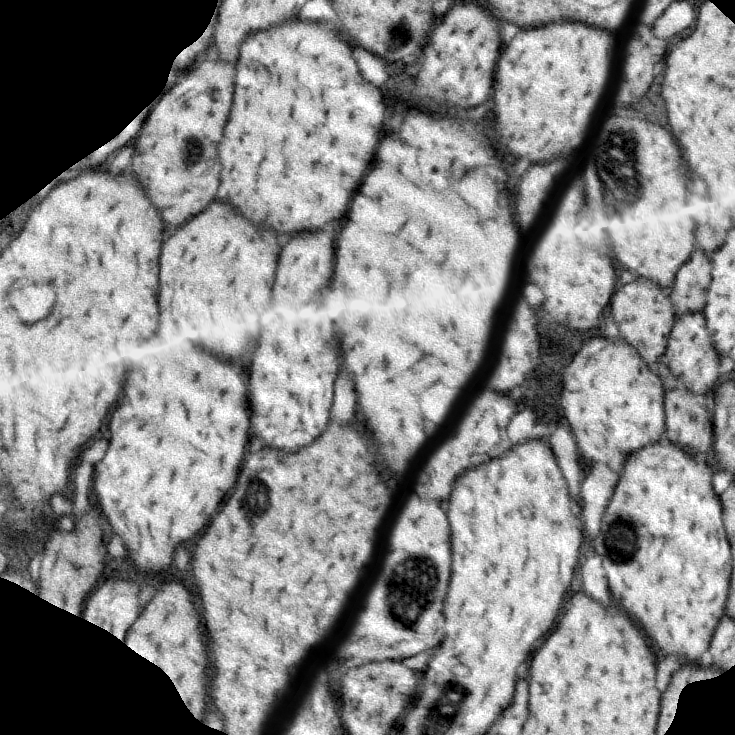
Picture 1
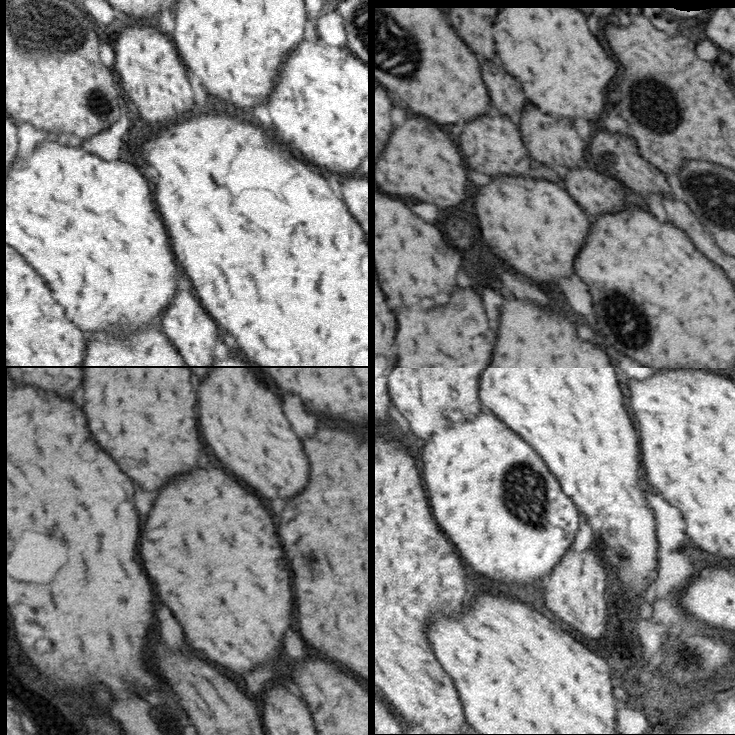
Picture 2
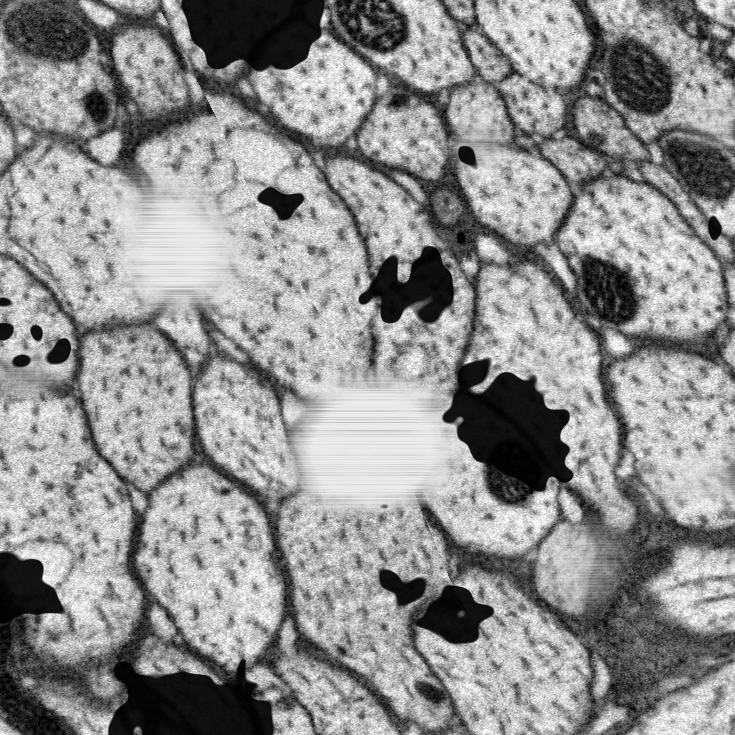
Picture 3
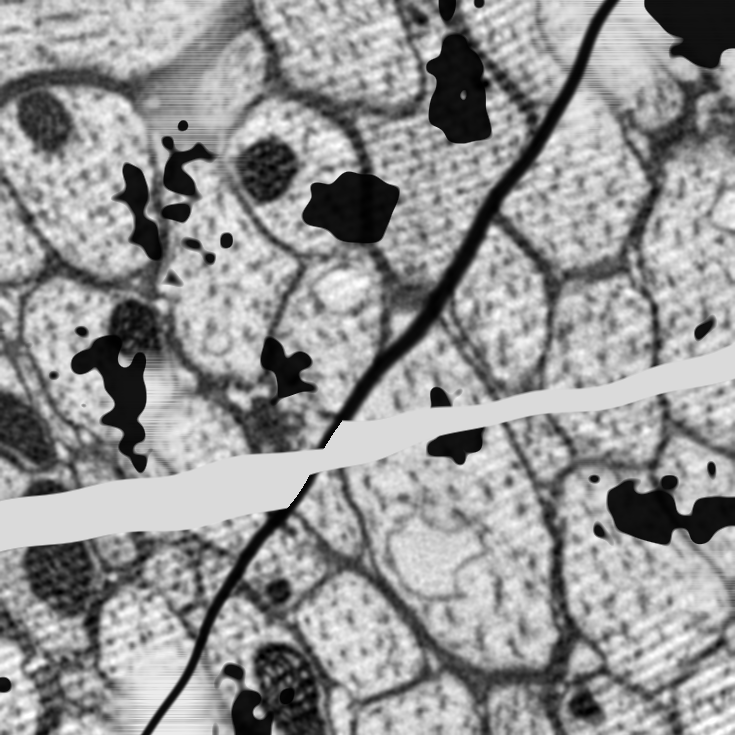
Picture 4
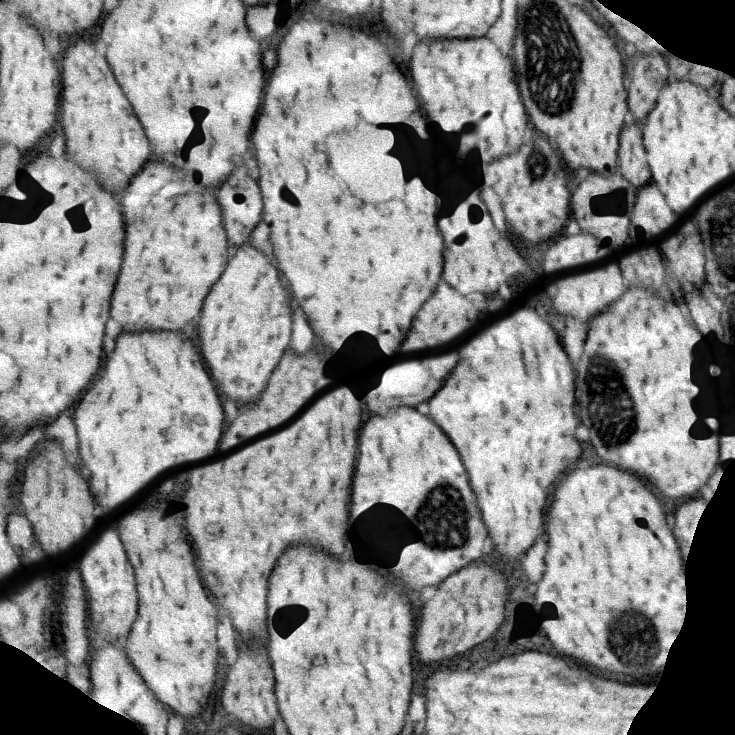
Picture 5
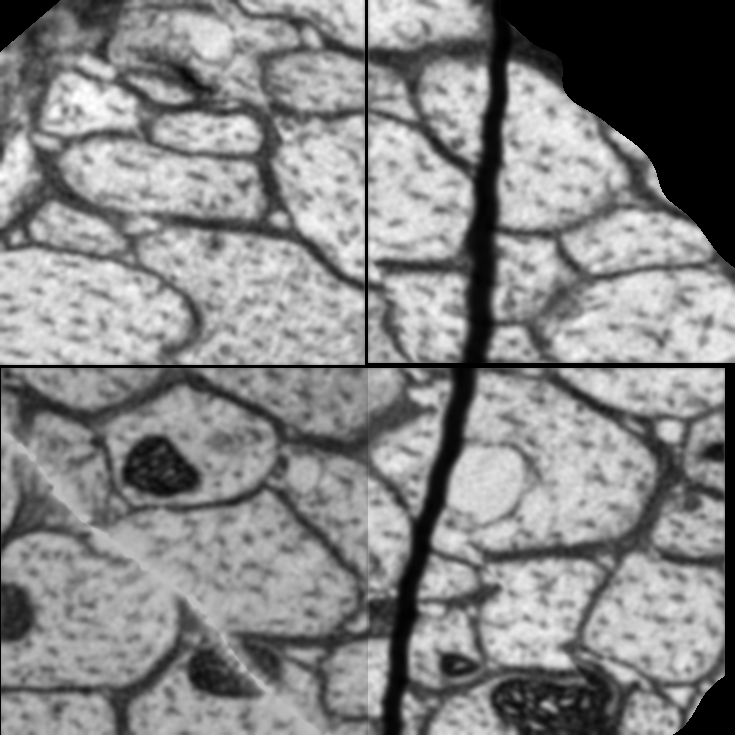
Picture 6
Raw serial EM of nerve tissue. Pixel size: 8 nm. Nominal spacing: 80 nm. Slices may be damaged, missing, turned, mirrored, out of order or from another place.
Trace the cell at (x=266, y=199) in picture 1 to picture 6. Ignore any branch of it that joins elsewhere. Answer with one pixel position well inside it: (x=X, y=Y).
(x=675, y=339)

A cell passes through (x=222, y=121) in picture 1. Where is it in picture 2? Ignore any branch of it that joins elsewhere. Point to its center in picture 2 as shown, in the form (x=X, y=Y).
(x=23, y=327)

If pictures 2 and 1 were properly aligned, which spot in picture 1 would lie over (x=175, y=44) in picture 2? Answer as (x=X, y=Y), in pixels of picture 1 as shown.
(x=510, y=40)

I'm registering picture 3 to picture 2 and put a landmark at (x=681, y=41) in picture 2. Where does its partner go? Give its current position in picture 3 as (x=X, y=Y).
(x=668, y=21)

